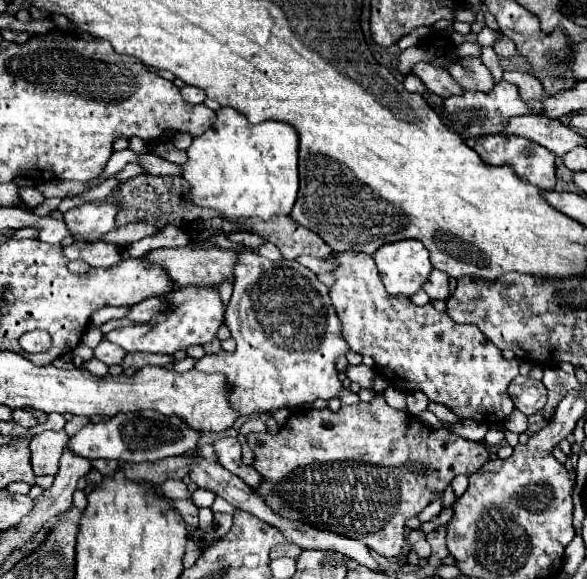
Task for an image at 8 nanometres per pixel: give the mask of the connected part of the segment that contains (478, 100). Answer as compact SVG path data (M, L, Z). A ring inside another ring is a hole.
M500 81L500 83L496 83L496 87L490 93L466 91L464 95L454 95L454 97L444 99L442 123L446 127L450 127L450 131L454 131L460 137L468 139L468 137L502 133L506 123L510 121L510 117L528 115L528 113L542 113L542 103L538 103L538 101L530 101L530 103L522 101L522 97L518 95L518 87L516 85L512 85L508 81Z

